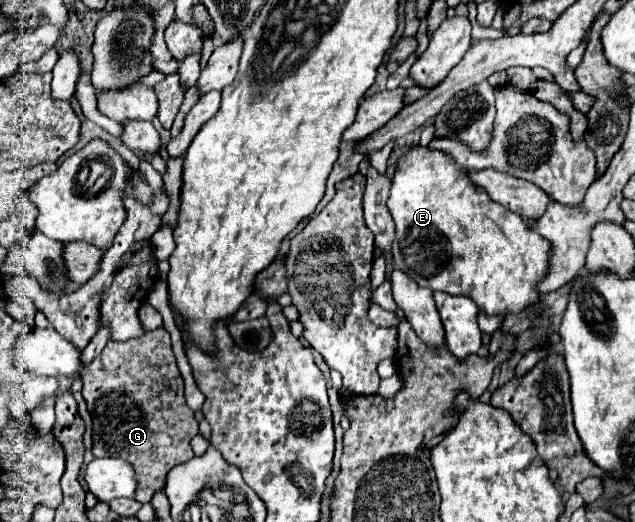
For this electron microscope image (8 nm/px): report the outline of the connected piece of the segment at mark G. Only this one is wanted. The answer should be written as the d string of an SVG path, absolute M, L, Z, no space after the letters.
M156 328L144 332L138 340L110 340L102 354L86 366L86 372L82 372L80 380L84 384L84 400L94 422L94 456L112 456L130 462L138 476L138 492L134 500L142 504L150 502L152 494L164 488L164 480L170 468L194 456L190 448L190 438L198 432L194 412L184 402L184 382L172 354L170 334L166 332L166 328Z

